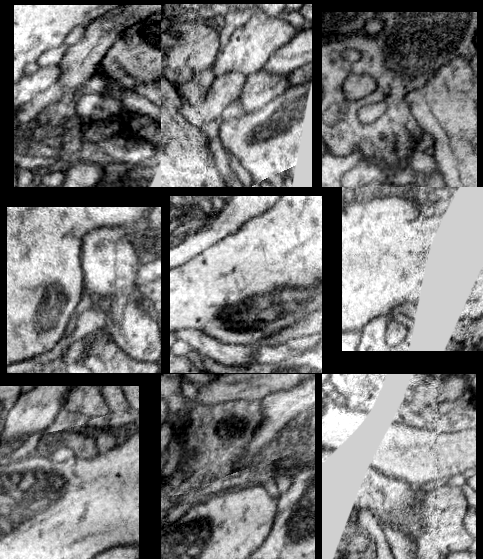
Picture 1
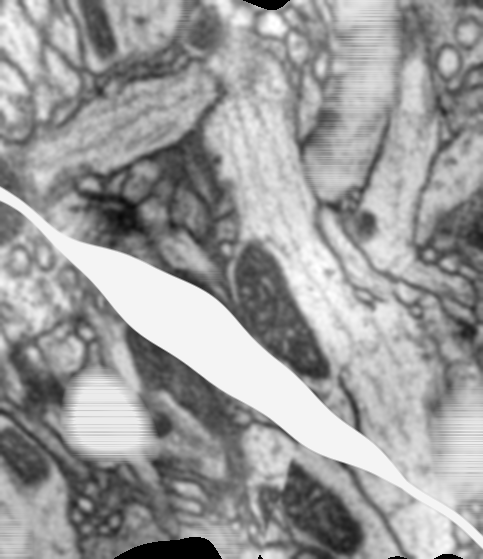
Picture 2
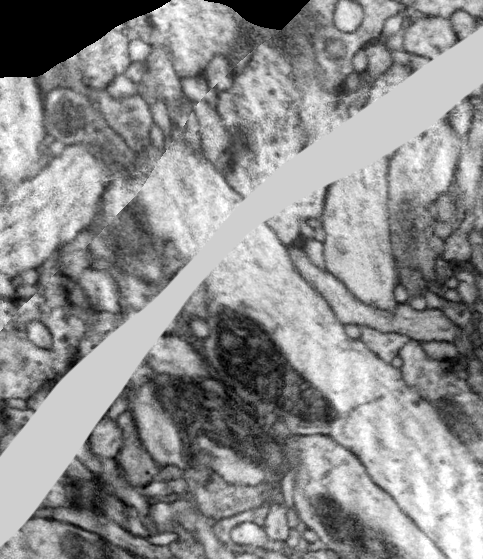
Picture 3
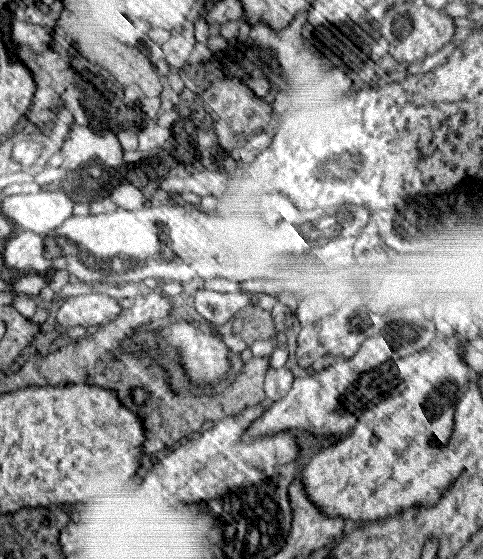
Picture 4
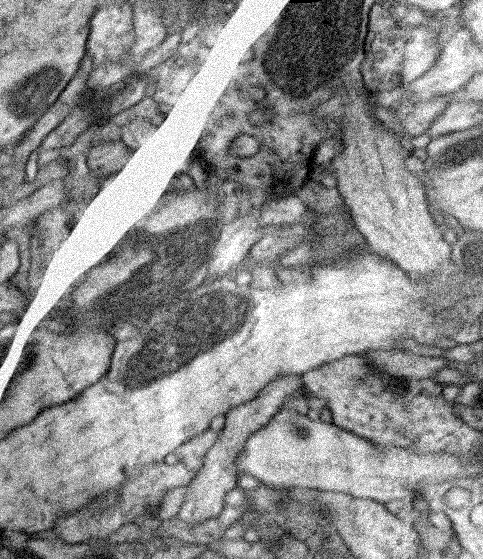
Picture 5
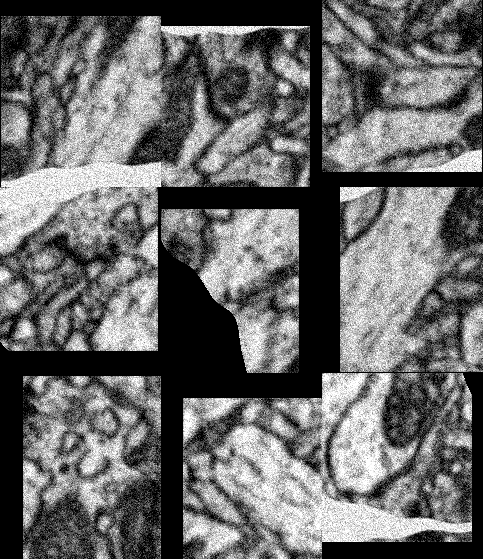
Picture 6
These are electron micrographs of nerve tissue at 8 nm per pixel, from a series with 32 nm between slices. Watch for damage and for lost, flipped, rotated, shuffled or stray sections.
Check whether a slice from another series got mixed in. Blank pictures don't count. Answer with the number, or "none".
4

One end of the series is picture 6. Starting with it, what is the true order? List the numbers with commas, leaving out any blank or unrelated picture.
6, 1, 2, 5, 3

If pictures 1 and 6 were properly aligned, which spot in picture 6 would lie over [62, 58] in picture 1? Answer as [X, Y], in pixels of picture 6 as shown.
[60, 92]

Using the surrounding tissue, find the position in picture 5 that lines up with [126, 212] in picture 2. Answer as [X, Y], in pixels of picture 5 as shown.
[290, 185]

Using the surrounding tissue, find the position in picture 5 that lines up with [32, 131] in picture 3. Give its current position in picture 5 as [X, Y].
[471, 218]

